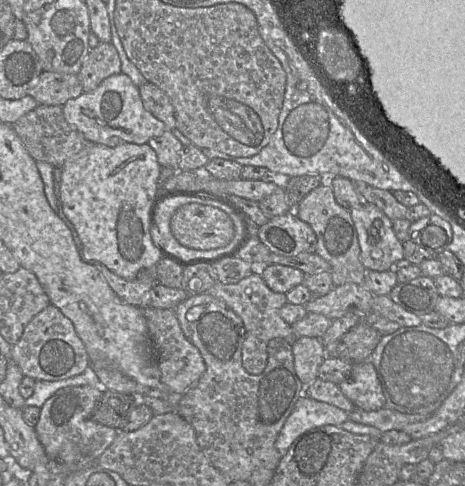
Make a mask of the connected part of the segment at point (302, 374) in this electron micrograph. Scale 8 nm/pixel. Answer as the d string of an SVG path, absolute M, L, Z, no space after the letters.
M298 337L292 343L294 368L304 386L318 378L318 370L326 358L326 350L320 338Z

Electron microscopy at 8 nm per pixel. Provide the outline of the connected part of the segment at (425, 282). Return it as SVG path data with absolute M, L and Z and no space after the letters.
M420 276L404 283L397 283L388 297L404 310L422 317L435 311L440 295L433 278Z

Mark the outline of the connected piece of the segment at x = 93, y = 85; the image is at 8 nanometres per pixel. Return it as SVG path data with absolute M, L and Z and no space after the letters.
M101 43L90 50L85 59L80 79L84 92L94 91L106 78L120 74L121 60L117 49L110 43Z

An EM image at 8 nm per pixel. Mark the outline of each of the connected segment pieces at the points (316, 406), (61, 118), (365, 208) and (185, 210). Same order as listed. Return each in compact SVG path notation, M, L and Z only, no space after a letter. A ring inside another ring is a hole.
M304 392L285 421L275 447L280 455L284 456L301 435L324 425L339 426L348 432L357 435L370 435L378 440L382 434L373 426L348 420L346 411L326 402L317 401Z
M39 105L19 118L13 124L13 128L36 161L50 163L55 168L61 168L70 158L96 144L86 139L82 133L67 122L63 107L59 105Z
M368 203L350 209L357 231L360 258L367 271L388 271L404 259L402 242L396 237L392 220Z
M189 203L181 206L171 220L177 241L197 250L211 250L226 246L234 237L234 223L218 208Z

